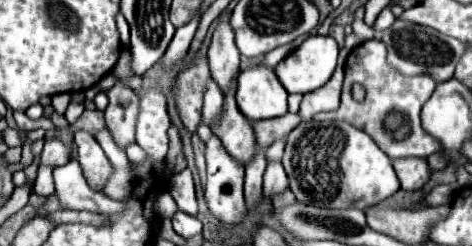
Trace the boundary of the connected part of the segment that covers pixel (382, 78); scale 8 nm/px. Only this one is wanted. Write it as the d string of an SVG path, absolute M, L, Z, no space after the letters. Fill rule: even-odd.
M367 40L361 46L353 48L345 62L345 82L341 92L341 106L335 112L319 112L313 120L345 120L351 126L367 132L379 148L391 158L417 156L427 158L439 150L439 144L433 136L429 136L421 128L419 112L423 104L435 90L435 82L429 76L401 76L387 64L387 48L381 40ZM359 82L365 86L367 96L363 102L355 102L351 98L351 84Z

